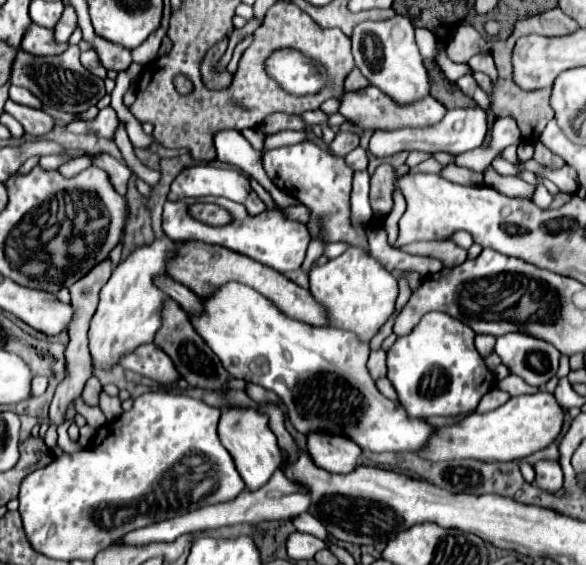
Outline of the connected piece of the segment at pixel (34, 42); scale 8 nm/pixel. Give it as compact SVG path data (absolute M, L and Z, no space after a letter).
M32 24L30 30L26 32L24 40L22 40L22 50L36 54L36 56L54 56L54 54L62 54L62 50L66 50L68 42L54 42L54 30L42 28Z

